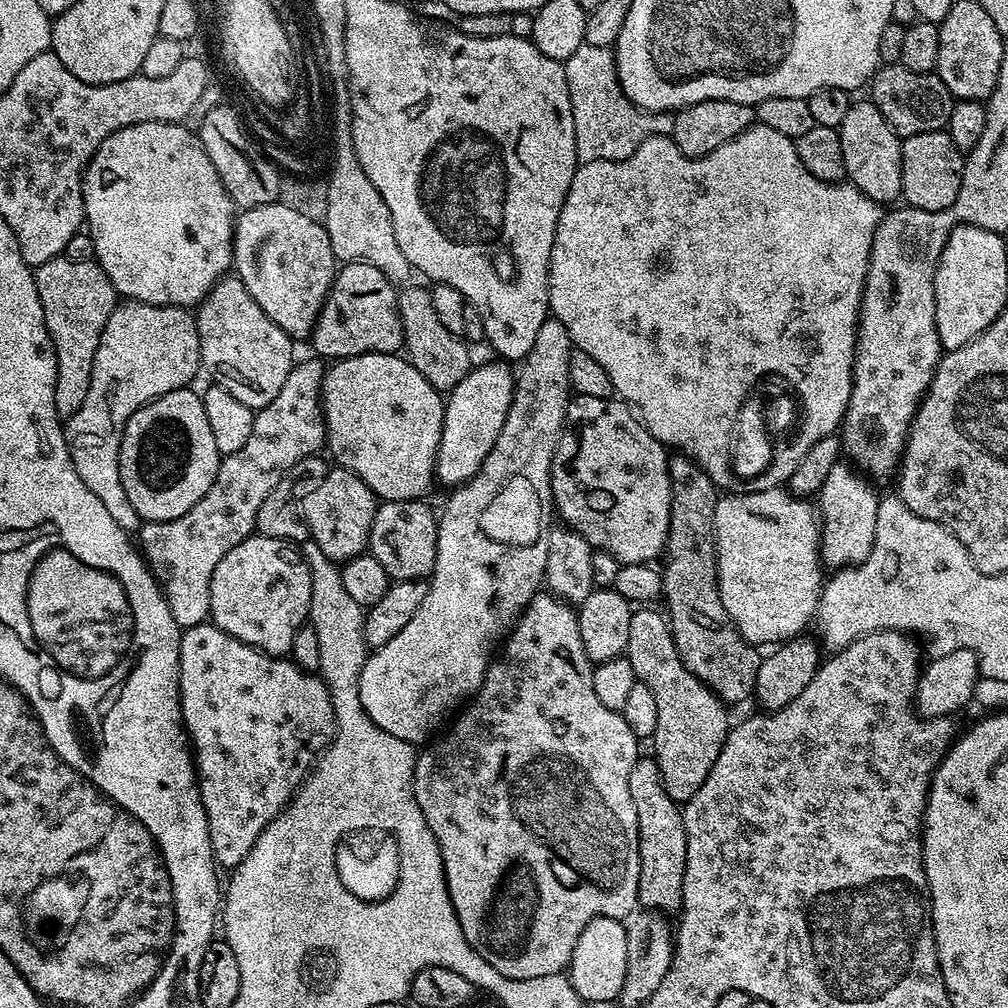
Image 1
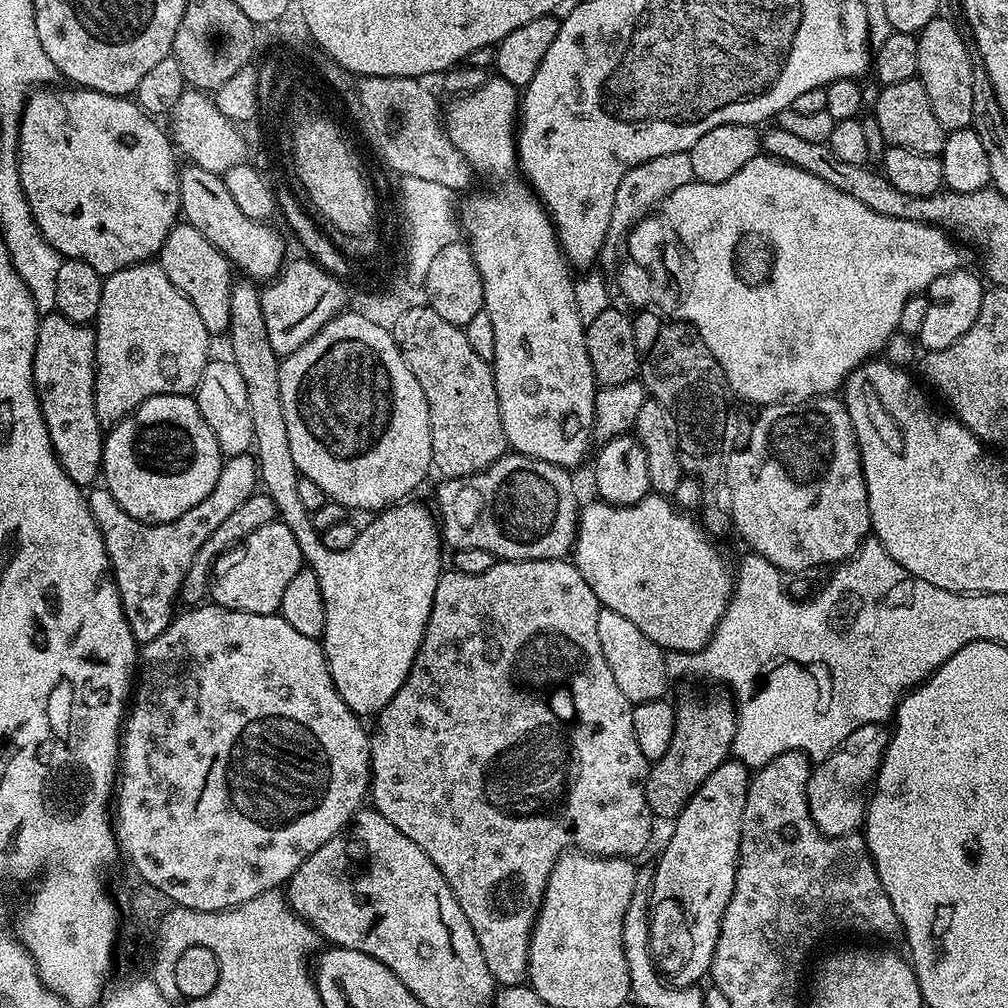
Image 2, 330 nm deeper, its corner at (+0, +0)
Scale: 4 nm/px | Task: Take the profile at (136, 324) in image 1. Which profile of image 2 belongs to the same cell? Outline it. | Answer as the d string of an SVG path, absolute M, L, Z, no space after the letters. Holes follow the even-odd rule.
M159 262L135 264L103 277L102 298L94 321L96 334L96 393L94 406L101 426L120 423L139 404L152 396L182 396L195 393L202 370L210 359L210 334L198 318L198 310L190 306L190 298L166 278Z

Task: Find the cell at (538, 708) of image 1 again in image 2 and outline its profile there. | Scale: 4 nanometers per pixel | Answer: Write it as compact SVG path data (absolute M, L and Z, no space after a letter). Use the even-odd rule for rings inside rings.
M567 559L501 560L494 566L490 566L490 570L486 570L482 574L474 574L473 576L464 576L461 572L455 570L445 571L434 590L430 618L426 622L426 630L424 631L424 637L420 643L418 654L410 666L410 674L406 674L406 682L402 682L398 694L394 694L394 698L390 698L388 705L378 713L374 720L376 732L374 728L370 736L371 807L380 812L382 818L386 818L386 822L390 822L390 826L402 830L402 834L406 834L406 838L410 838L410 842L414 842L414 846L418 846L418 850L422 850L422 854L426 854L426 858L430 858L430 862L434 862L434 866L438 866L438 870L442 874L442 878L446 878L446 882L450 886L458 906L462 906L462 914L466 914L466 918L474 930L474 938L478 938L478 946L482 946L482 958L486 958L486 966L490 966L492 979L500 986L525 983L528 975L528 951L530 950L532 928L536 924L536 916L540 912L540 903L544 900L544 891L548 885L552 867L556 864L558 857L569 850L575 850L586 852L589 856L636 858L639 852L647 850L648 843L652 840L654 817L650 806L646 802L646 790L644 789L650 761L644 757L642 750L638 750L638 742L634 738L633 705L626 698L626 694L622 694L622 690L618 690L618 682L614 682L614 674L610 674L610 666L602 654L602 642L598 642L598 614L601 611L602 605L600 599L594 594L594 590L590 590L586 578L582 578L582 574L576 568L575 563L569 562Z

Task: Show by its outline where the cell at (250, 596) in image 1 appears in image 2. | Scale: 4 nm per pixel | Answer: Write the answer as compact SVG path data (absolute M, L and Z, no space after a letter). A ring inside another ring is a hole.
M279 522L258 526L258 530L216 560L210 581L211 603L235 612L263 616L279 613L282 594L286 594L286 586L290 586L294 574L298 574L301 567L298 542L294 542L290 526Z

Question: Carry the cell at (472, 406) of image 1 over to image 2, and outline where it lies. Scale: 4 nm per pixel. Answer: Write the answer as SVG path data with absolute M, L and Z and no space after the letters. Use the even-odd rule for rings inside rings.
M247 278L233 283L226 333L232 347L230 359L242 373L242 382L246 382L258 480L274 502L279 523L290 526L303 563L318 578L324 603L322 643L330 678L352 712L361 718L372 718L398 694L420 649L434 590L442 575L440 526L429 505L428 509L424 504L401 502L373 515L346 550L331 552L322 546L311 515L301 508L294 495L301 475L290 455L290 434L286 434L286 414L282 414L281 357L270 346L260 294L261 289Z

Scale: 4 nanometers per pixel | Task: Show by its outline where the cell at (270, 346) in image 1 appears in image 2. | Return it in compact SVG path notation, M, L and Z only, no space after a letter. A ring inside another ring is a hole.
M177 222L160 247L158 262L162 270L166 270L166 278L170 278L170 282L174 282L174 286L178 286L178 290L186 294L186 298L190 298L190 306L198 310L198 318L202 318L202 326L206 326L209 334L227 333L234 269L225 256L209 240L202 238L202 234L194 230L194 226L187 222Z

